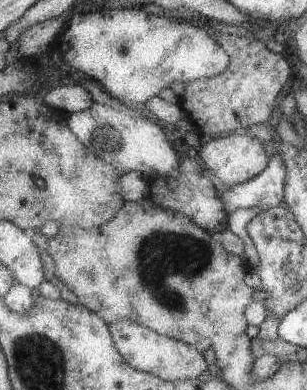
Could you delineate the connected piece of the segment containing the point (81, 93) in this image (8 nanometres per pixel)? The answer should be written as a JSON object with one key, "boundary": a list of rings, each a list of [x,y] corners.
{"boundary":[[[81,85],[56,87],[45,95],[43,101],[69,115],[87,111],[95,105],[91,93]]]}

